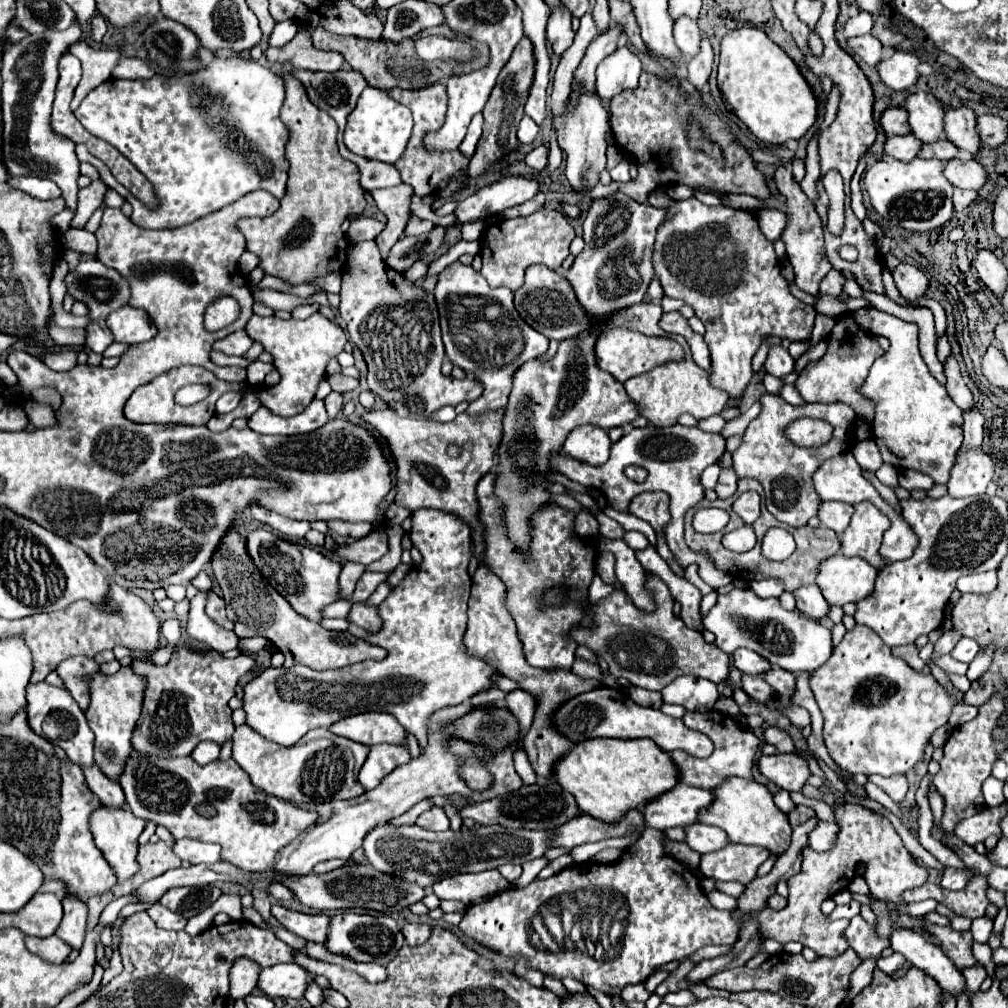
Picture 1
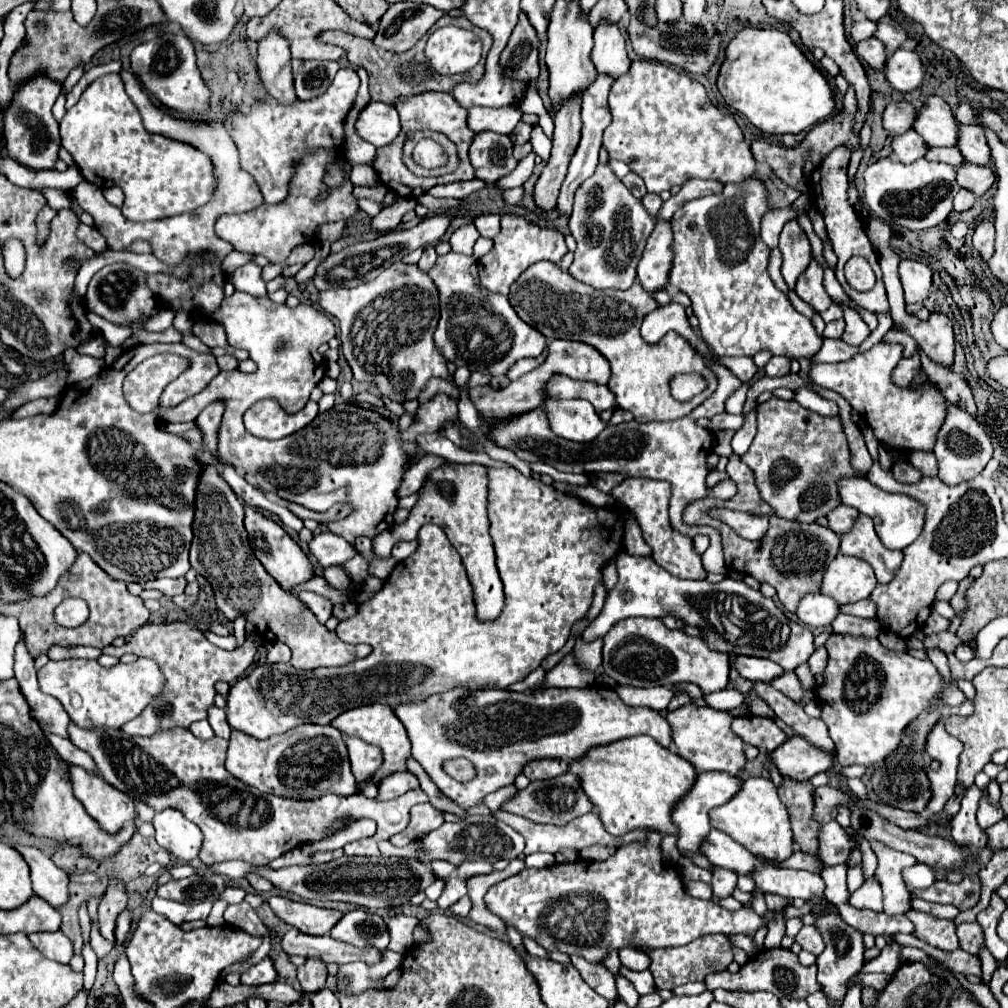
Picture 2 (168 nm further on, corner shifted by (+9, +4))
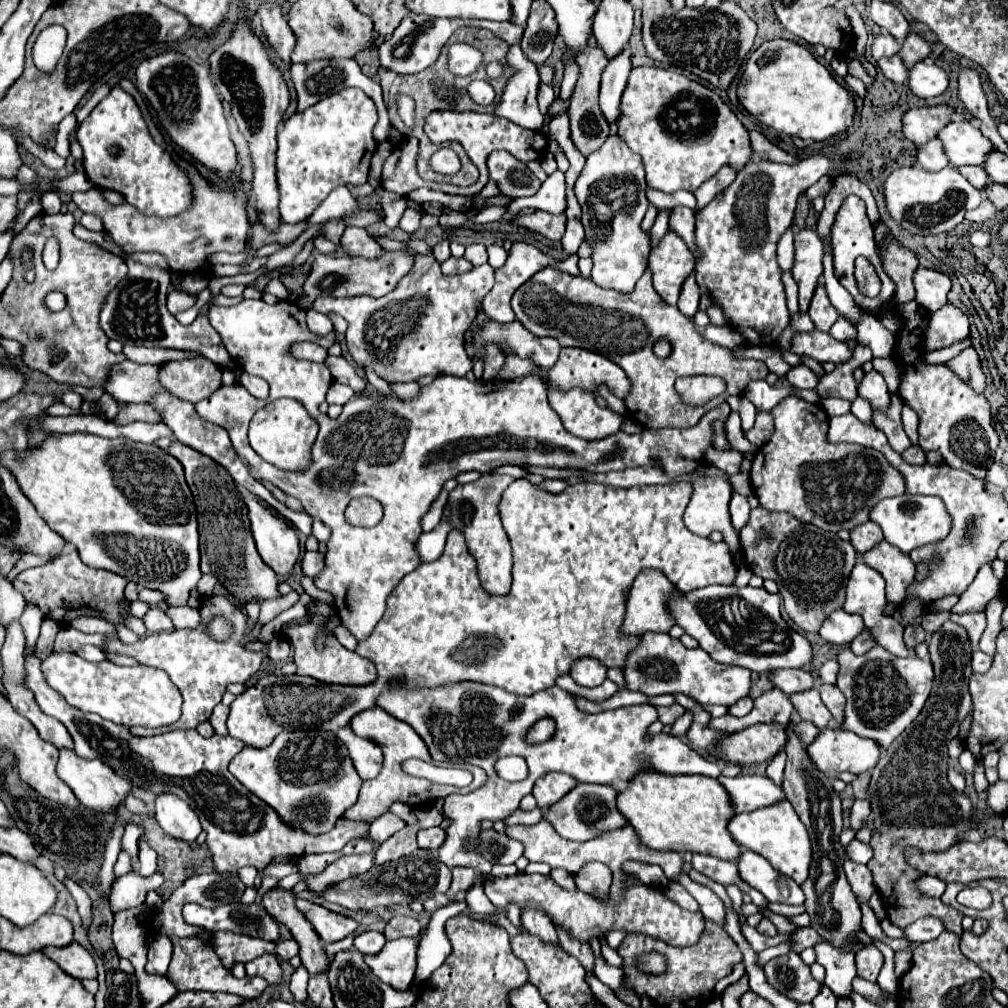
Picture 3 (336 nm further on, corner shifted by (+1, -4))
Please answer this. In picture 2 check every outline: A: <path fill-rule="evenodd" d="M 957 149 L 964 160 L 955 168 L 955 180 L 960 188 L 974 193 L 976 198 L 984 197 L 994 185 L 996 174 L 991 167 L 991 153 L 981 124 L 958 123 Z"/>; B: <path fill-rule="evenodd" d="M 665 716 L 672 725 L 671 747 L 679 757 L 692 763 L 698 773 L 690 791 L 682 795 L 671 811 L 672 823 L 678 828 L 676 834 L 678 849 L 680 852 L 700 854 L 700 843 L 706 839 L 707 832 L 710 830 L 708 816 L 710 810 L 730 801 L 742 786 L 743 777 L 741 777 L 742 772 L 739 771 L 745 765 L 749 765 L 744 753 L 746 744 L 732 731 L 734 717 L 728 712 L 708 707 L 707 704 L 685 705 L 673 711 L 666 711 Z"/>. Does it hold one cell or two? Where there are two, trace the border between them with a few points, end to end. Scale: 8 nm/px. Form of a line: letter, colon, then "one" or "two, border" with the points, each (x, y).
A: two, border (963, 160), (979, 165), (990, 165)
B: two, border (698, 774), (711, 769), (721, 770), (732, 775), (740, 775)

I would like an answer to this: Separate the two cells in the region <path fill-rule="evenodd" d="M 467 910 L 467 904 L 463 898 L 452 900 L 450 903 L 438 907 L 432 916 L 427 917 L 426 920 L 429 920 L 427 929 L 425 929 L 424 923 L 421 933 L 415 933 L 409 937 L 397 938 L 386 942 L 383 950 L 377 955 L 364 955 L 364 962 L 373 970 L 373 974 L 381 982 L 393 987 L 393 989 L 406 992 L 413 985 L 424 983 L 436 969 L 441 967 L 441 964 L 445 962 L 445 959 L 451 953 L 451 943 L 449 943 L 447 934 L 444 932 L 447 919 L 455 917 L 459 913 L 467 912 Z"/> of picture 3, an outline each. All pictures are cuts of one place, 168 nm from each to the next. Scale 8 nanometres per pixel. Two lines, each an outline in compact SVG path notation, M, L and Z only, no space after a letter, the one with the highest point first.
M459 898L438 907L432 916L427 917L426 920L429 920L429 923L427 923L427 929L425 929L425 923L421 929L421 940L417 950L415 985L427 981L431 974L439 969L445 959L449 957L452 947L444 932L445 923L450 917L455 917L467 910L465 899Z
M421 933L385 943L377 955L364 955L364 962L381 982L406 992L415 985L417 950Z

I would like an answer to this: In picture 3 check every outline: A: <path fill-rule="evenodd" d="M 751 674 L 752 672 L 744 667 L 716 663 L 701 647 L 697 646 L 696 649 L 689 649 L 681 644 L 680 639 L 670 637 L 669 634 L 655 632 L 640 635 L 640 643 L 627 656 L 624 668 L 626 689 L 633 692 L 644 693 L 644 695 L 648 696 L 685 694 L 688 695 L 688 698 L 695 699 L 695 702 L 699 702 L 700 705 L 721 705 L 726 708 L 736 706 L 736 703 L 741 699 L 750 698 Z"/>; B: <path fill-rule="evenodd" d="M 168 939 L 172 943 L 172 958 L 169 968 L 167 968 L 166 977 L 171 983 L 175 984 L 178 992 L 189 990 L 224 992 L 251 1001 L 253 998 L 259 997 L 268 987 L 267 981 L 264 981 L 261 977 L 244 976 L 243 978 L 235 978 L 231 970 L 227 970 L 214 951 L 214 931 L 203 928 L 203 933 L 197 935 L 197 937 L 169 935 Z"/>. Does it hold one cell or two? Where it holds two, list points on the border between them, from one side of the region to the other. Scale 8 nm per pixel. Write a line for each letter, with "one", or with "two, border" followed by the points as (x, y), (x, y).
A: one
B: one

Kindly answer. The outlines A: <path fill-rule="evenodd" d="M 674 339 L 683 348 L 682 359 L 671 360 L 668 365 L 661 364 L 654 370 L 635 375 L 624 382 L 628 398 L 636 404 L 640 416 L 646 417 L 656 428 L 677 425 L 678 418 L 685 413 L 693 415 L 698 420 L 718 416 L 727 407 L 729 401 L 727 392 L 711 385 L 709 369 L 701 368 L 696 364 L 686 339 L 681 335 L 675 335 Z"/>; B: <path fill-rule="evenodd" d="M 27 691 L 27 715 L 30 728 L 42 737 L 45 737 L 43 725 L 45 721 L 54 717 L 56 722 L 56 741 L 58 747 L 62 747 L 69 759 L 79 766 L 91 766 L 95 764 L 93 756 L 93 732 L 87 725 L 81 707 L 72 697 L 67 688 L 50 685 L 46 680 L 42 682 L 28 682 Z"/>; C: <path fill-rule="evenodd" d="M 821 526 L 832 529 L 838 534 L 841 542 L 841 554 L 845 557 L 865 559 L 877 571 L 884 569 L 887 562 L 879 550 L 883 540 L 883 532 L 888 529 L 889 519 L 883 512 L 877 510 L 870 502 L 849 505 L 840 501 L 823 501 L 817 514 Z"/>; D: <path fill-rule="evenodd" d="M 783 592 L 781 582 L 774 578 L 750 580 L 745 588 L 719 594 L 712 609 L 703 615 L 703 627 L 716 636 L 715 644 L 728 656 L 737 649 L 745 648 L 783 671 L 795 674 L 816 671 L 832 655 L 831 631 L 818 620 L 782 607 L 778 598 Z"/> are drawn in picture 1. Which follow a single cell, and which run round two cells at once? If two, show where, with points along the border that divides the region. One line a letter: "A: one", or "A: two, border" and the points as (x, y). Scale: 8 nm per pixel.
A: one
B: one
C: two, border (853, 505), (850, 521), (840, 536)
D: two, border (748, 585), (760, 597), (777, 598)

